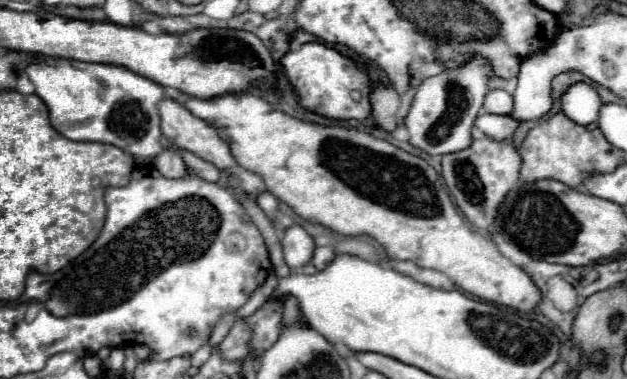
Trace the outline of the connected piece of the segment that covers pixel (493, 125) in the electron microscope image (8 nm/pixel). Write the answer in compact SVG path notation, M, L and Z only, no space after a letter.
M479 115L475 119L475 129L489 139L511 139L519 129L519 121L511 115Z

